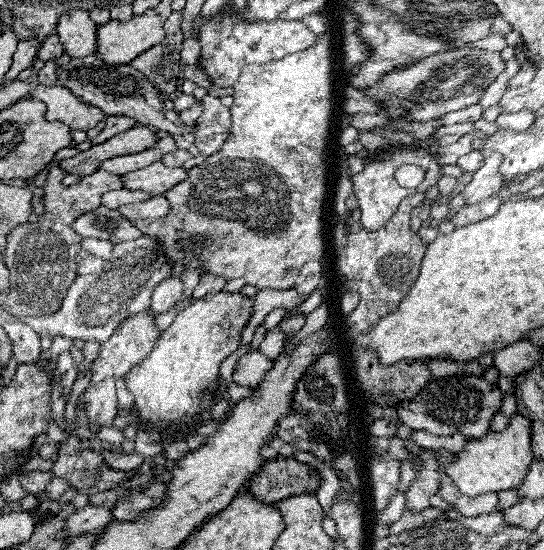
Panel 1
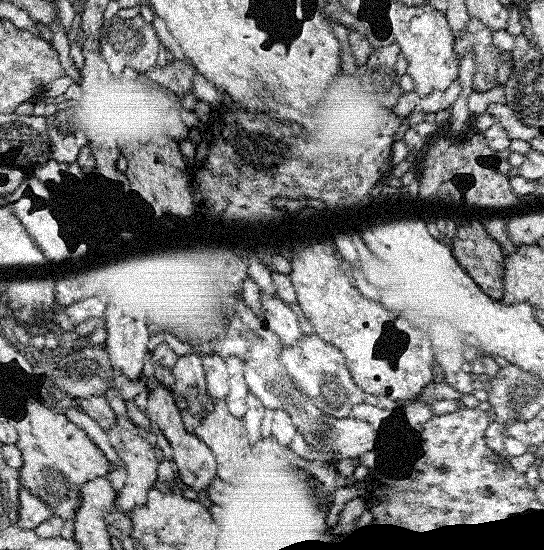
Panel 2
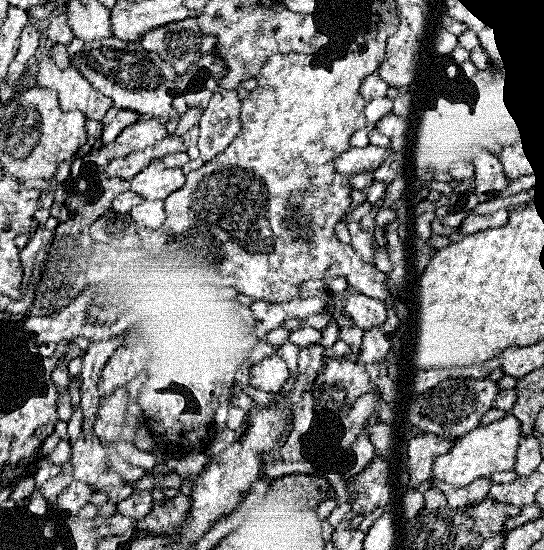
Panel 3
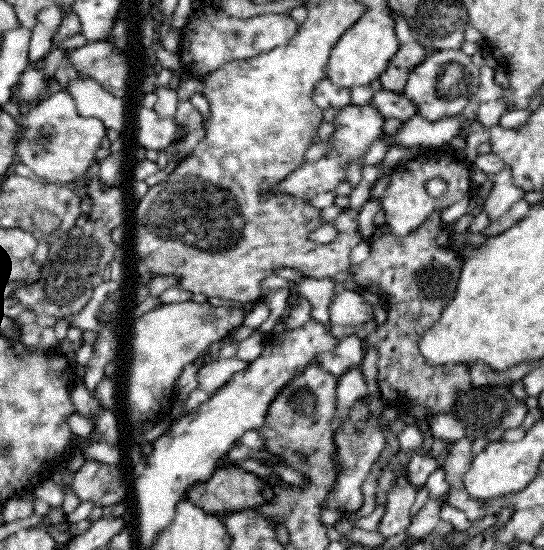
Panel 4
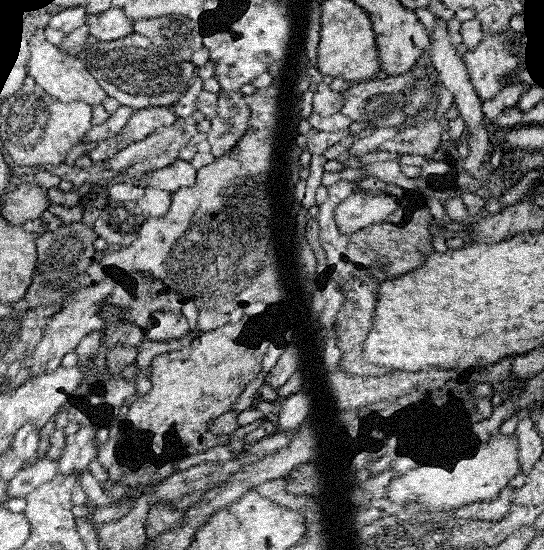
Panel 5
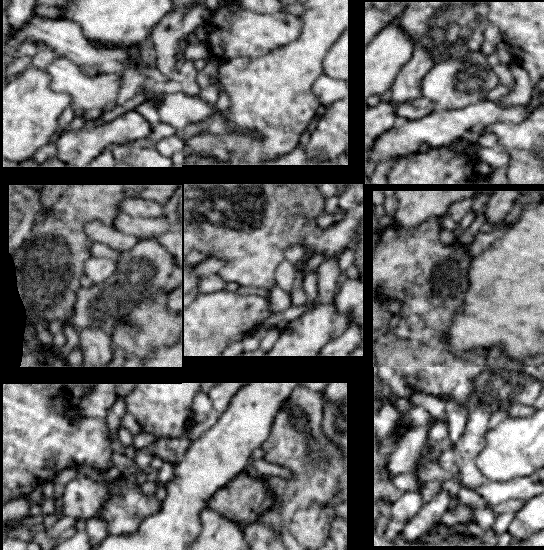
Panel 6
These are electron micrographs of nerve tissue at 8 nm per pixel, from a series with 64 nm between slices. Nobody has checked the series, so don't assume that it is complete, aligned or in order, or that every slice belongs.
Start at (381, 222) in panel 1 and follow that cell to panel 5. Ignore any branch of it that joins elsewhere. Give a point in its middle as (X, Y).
(364, 209)

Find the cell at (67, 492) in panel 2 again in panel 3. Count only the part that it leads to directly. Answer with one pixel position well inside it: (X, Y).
(130, 21)

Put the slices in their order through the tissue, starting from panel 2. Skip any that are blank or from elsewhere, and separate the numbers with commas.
2, 6, 4, 1, 3, 5

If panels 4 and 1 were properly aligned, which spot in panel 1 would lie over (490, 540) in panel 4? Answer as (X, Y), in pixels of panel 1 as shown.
(487, 534)

